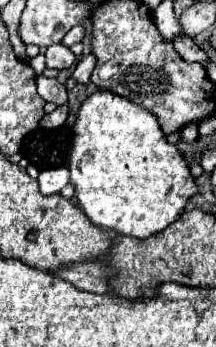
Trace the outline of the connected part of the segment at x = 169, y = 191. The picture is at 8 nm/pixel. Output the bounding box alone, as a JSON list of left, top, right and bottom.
[69,91,197,237]

